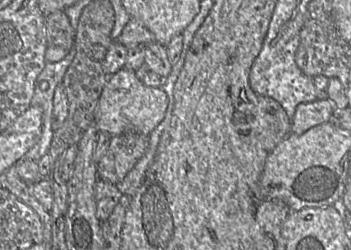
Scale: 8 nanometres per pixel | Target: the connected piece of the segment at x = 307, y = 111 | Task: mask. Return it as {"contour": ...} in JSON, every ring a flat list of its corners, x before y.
{"contour":[[329,99,300,103,291,119,291,133,301,135,308,129,329,122,334,106]]}

